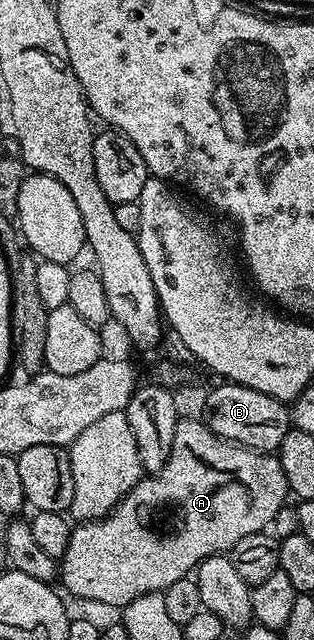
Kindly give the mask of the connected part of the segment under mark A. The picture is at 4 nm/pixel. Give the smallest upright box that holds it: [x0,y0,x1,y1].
[61,417,289,607]

